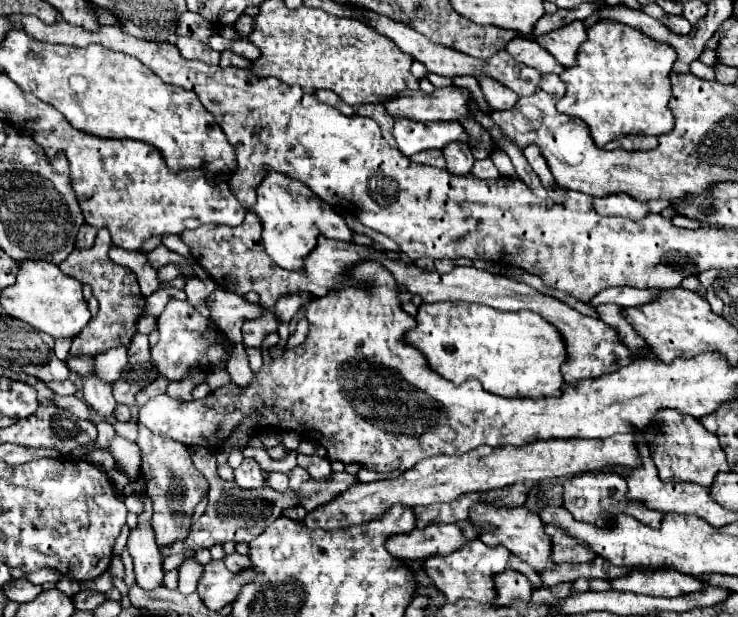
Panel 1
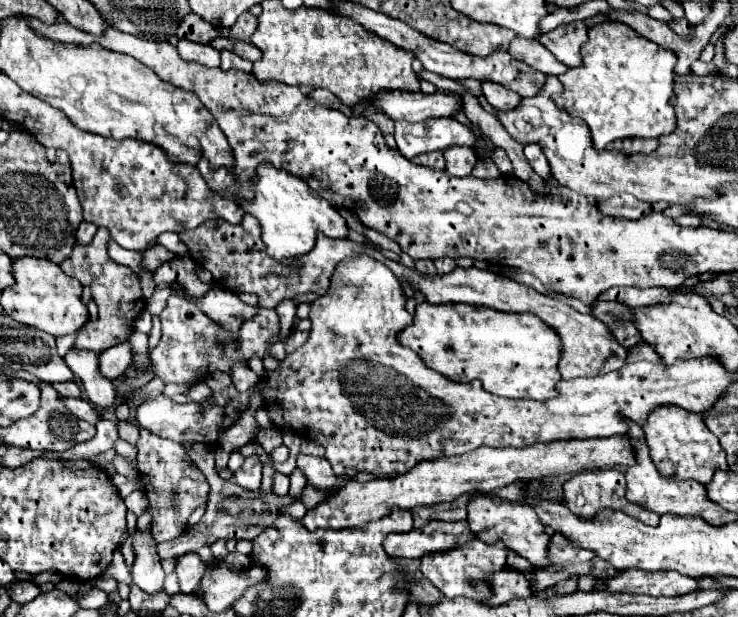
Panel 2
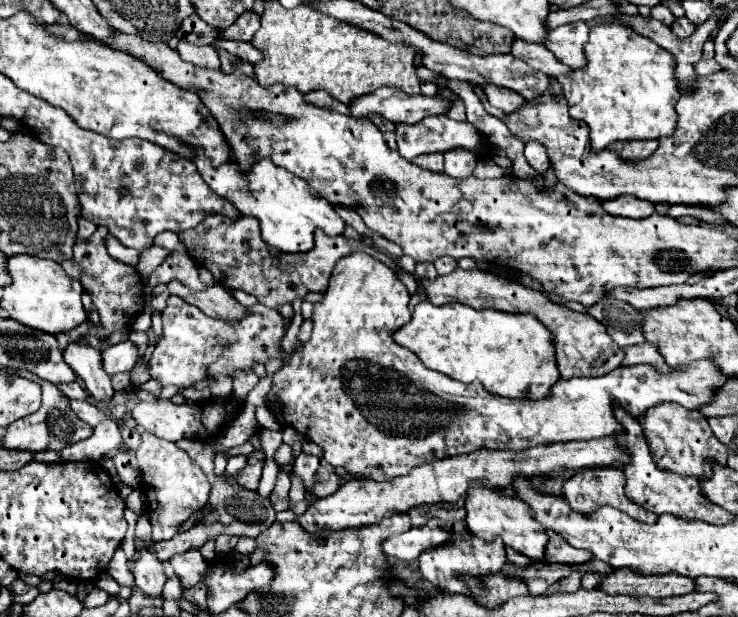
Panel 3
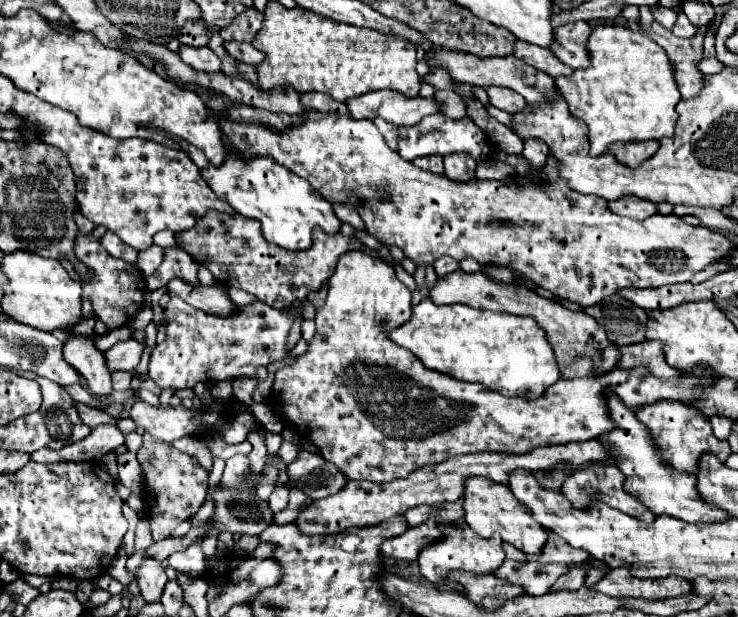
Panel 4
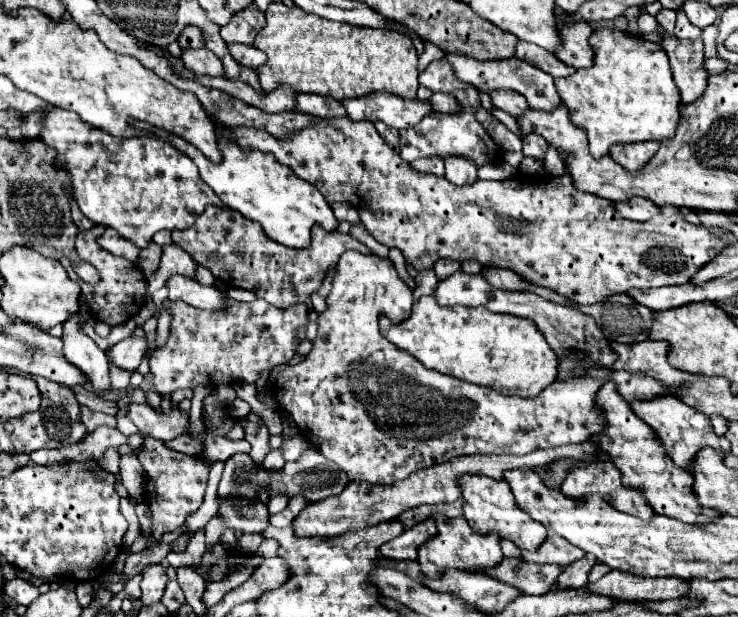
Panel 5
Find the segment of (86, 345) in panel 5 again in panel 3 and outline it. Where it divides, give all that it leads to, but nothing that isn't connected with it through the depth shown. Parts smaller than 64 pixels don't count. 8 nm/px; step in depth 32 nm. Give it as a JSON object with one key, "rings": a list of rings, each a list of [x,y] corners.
{"rings":[[[70,344],[64,352],[64,362],[74,370],[74,374],[84,382],[88,396],[94,402],[108,404],[114,396],[110,376],[102,368],[100,352],[92,350],[90,346]]]}

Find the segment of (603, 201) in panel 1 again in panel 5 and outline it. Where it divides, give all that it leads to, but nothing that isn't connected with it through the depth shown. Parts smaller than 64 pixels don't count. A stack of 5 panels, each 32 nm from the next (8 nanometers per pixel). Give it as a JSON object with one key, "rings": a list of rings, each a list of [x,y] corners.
{"rings":[[[638,196],[632,198],[632,200],[614,202],[614,208],[616,208],[616,212],[620,212],[620,216],[630,218],[630,220],[640,220],[640,222],[660,214],[660,208],[656,204],[652,204],[646,198],[638,198]]]}

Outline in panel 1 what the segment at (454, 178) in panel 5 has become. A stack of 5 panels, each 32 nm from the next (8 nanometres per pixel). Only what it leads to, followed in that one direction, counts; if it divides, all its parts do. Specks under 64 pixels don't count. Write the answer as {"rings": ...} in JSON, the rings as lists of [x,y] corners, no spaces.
{"rings":[[[448,144],[448,148],[444,148],[442,152],[448,162],[446,168],[452,174],[468,174],[472,170],[474,156],[472,156],[468,144]]]}

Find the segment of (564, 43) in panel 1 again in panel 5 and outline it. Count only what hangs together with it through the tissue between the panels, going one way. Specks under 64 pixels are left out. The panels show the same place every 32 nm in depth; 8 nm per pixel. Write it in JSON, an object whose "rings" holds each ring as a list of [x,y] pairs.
{"rings":[[[578,20],[576,24],[564,24],[560,26],[560,34],[564,36],[564,48],[556,52],[556,56],[572,66],[572,68],[588,68],[592,66],[592,48],[588,44],[588,38],[592,34],[590,24]]]}

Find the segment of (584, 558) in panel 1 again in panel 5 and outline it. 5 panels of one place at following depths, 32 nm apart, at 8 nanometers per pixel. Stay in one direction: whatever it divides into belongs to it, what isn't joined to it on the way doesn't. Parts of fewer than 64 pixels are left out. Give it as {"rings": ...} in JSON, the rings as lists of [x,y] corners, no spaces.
{"rings":[[[548,536],[544,544],[536,552],[522,552],[526,562],[536,562],[536,564],[558,564],[558,566],[568,566],[580,558],[584,558],[584,550],[572,546],[568,540],[560,536]]]}

